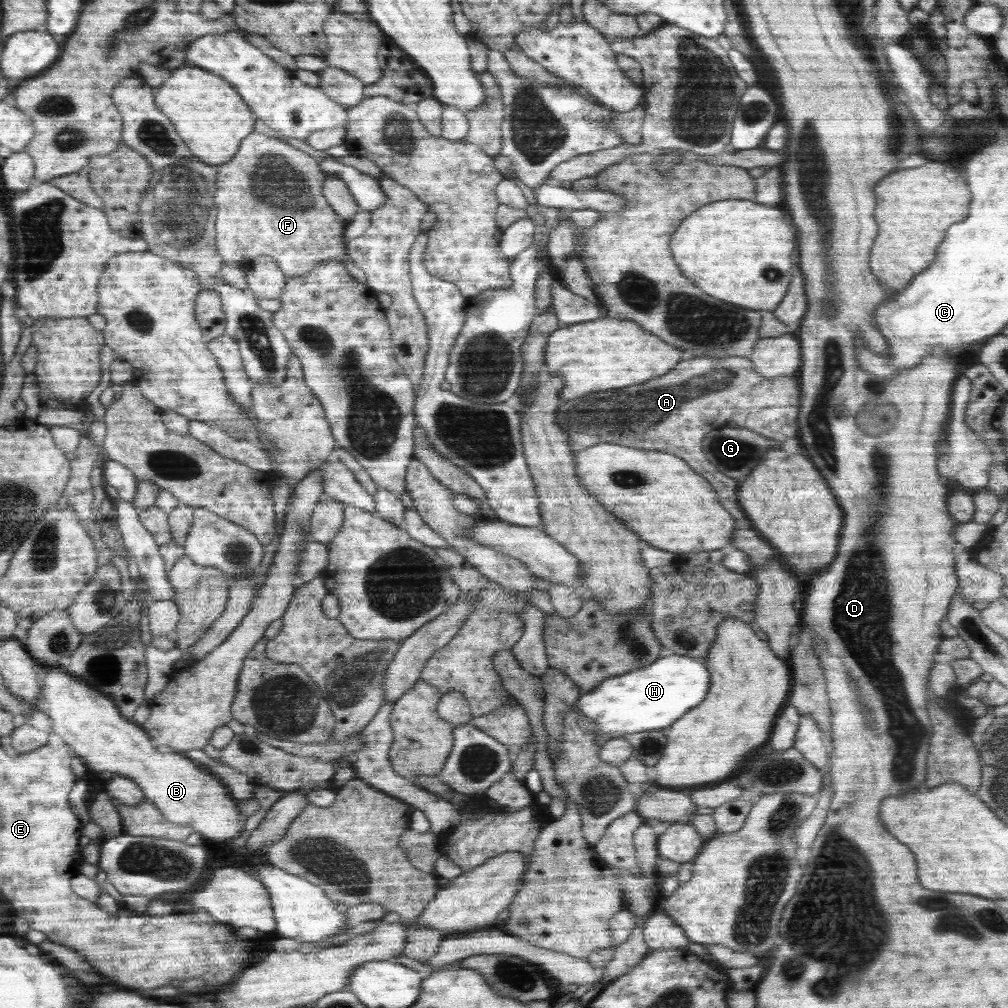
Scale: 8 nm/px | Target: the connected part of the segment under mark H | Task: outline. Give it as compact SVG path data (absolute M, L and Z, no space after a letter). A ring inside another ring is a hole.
M672 655L668 657L658 657L658 660L642 670L632 670L616 678L602 680L589 691L582 691L575 702L578 711L584 717L579 726L583 730L595 728L599 736L610 736L610 738L624 737L626 734L634 732L644 732L645 730L658 730L672 726L678 718L682 718L686 712L700 706L700 702L706 698L710 686L710 671L706 669L704 658Z

